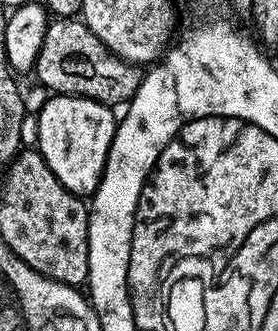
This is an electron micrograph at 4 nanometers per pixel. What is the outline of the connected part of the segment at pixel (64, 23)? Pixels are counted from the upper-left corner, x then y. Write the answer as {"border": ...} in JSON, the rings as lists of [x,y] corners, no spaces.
{"border":[[[55,18],[48,21],[45,40],[41,40],[41,52],[37,52],[37,60],[33,74],[52,95],[72,94],[78,98],[92,98],[98,102],[116,104],[130,103],[131,97],[143,83],[144,71],[134,62],[126,62],[118,58],[91,29],[79,18]]]}

